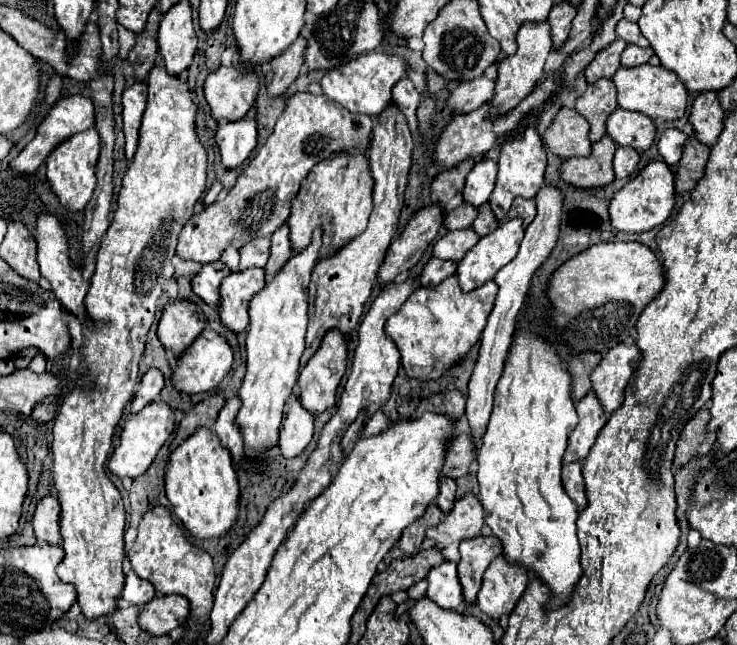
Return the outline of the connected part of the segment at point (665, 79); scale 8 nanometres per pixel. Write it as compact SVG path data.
M650 64L636 66L636 68L620 66L612 76L612 82L618 90L618 106L624 110L642 112L650 118L662 118L662 120L676 120L684 116L688 92L684 84L678 80L678 76L674 76L674 72L670 70L664 70L660 66L650 66Z

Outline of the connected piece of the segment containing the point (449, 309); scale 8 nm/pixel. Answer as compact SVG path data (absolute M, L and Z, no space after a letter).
M430 258L428 264L422 268L422 274L418 276L420 286L430 286L430 288L416 288L402 304L402 308L386 320L384 332L396 344L400 352L400 364L410 378L420 378L420 380L440 378L478 342L486 318L494 306L494 296L498 288L492 280L478 286L472 292L462 292L458 288L458 280L454 280L452 276L454 268L456 262Z

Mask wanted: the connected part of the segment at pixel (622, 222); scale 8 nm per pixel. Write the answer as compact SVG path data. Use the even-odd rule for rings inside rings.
M662 160L648 162L636 178L632 178L622 190L618 190L610 202L612 226L620 232L646 232L660 226L674 208L674 176Z

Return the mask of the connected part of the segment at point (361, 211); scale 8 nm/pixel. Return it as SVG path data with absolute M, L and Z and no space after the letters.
M340 152L316 164L306 176L306 180L302 180L300 192L292 200L290 216L286 220L290 228L290 240L288 240L286 224L278 228L270 238L272 242L270 258L264 266L266 282L270 282L282 270L282 266L292 258L292 252L298 254L310 244L310 236L316 228L322 228L322 248L318 260L324 260L326 256L334 256L342 246L346 246L346 242L362 234L366 230L370 208L372 208L372 200L370 200L372 186L374 180L370 180L368 158L362 152Z

